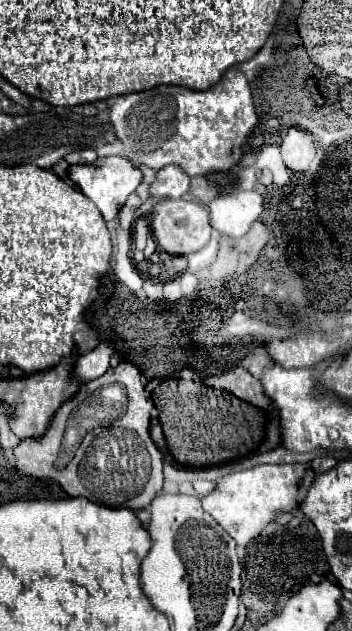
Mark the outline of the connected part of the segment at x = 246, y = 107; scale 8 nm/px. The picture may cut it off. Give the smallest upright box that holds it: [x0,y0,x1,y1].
[110,68,258,176]

